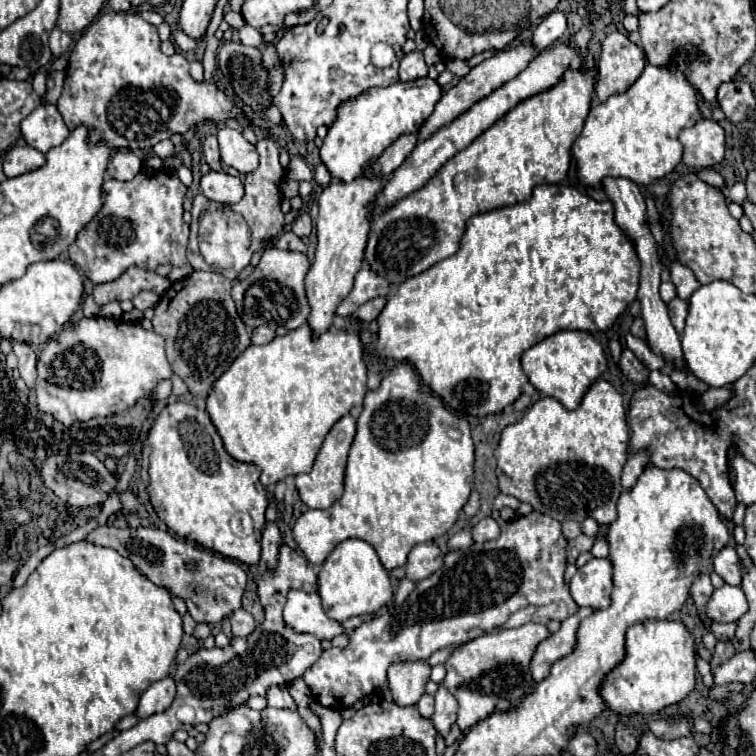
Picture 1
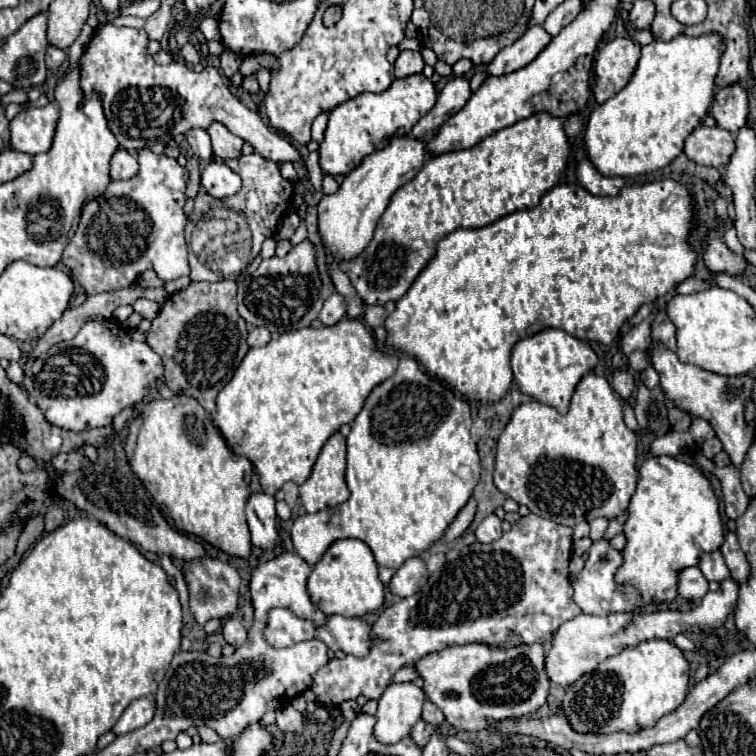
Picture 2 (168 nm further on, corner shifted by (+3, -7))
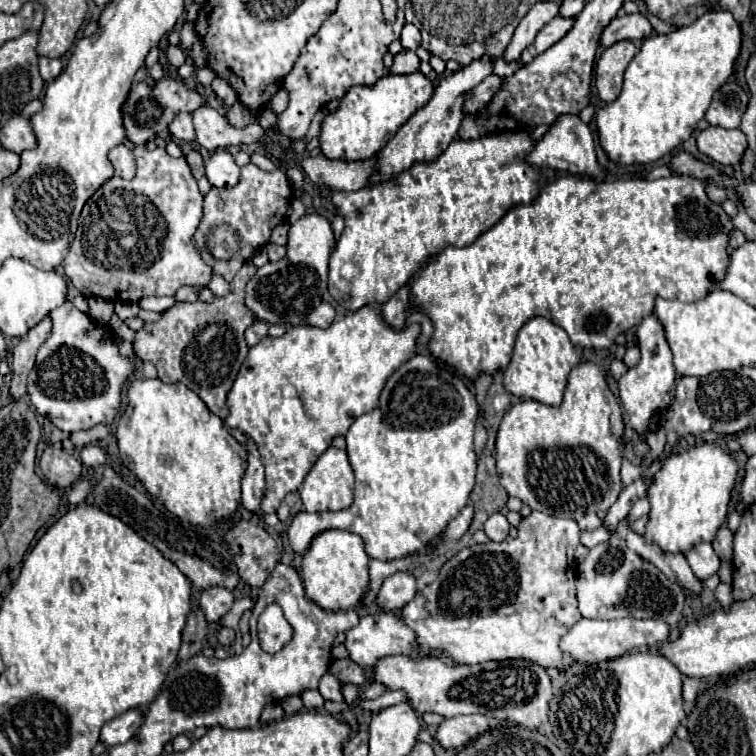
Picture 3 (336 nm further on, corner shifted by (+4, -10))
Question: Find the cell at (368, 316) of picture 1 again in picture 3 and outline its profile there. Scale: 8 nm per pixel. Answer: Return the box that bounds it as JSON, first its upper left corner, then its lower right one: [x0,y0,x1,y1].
[381,286,409,328]

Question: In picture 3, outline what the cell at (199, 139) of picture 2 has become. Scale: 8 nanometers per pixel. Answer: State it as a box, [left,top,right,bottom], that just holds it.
[169,114,195,142]

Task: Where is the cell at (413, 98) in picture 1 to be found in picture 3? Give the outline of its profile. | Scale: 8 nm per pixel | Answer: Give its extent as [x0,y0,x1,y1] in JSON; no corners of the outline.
[319,72,433,162]

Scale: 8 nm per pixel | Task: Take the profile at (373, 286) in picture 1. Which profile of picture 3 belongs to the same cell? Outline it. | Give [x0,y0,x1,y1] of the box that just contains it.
[309,302,335,328]

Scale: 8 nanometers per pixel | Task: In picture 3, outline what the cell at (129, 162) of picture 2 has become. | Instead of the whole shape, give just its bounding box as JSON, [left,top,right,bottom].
[109,144,135,180]

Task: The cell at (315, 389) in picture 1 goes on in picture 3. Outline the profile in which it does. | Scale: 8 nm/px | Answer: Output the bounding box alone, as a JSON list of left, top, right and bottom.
[223,306,417,514]

